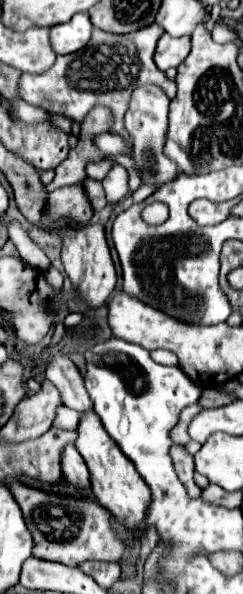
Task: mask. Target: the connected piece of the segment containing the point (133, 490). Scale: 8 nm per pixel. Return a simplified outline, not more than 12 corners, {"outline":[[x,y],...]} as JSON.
{"outline":[[84,412],[78,452],[92,494],[112,518],[142,538],[148,484]]}

